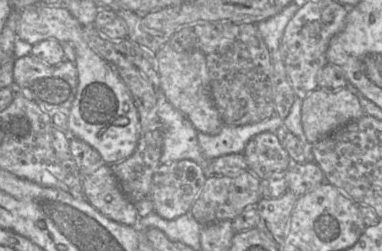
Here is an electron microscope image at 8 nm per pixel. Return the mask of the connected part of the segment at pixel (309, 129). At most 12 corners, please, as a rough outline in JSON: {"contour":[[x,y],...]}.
{"contour":[[346,87],[316,88],[303,99],[310,143],[364,114]]}

